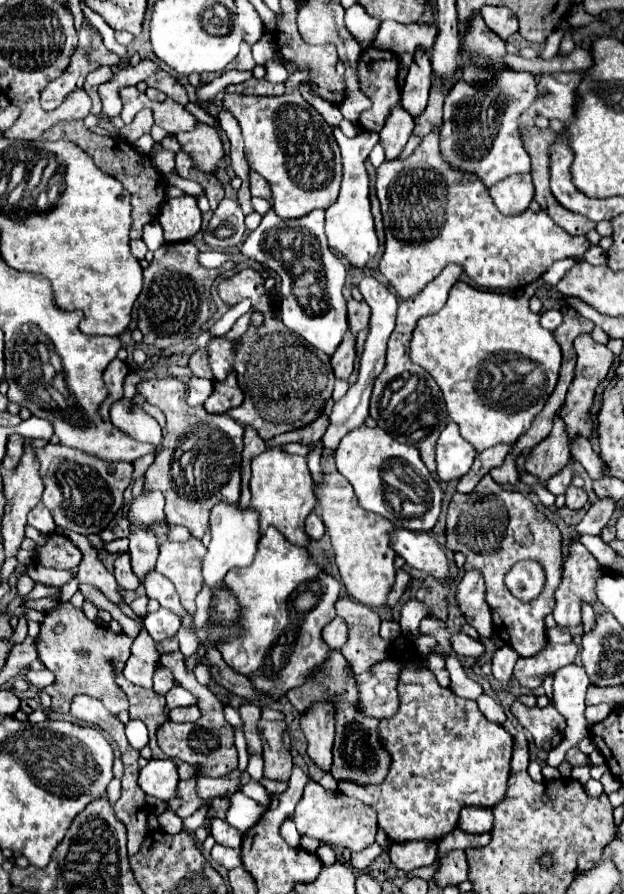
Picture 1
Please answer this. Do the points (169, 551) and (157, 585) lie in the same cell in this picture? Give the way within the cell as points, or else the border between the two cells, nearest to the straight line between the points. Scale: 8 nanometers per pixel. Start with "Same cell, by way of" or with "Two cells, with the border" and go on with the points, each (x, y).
Two cells, with the border (155, 571), (172, 582), (173, 587), (176, 587), (182, 606), (186, 609), (186, 612), (193, 615)

